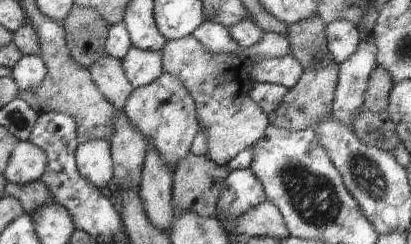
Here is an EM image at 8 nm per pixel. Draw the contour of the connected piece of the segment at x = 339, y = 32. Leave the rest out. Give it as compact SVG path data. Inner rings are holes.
M347 20L328 23L325 28L327 45L335 58L335 63L343 63L349 59L358 48L362 39L361 32Z

